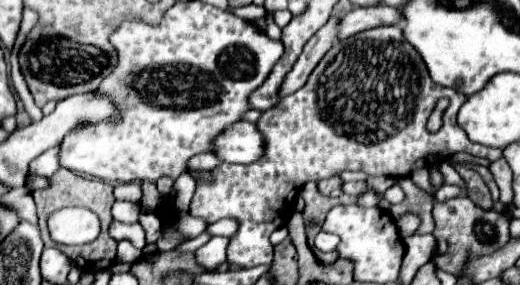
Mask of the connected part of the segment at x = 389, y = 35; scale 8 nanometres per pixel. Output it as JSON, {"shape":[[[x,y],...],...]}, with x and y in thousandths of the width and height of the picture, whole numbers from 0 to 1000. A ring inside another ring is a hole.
{"shape":[[[758,84],[758,91],[727,91],[727,98],[715,98],[715,105],[700,105],[700,112],[692,112],[692,119],[681,119],[677,133],[665,133],[662,147],[646,147],[646,154],[623,189],[623,204],[619,204],[619,211],[612,218],[612,232],[600,246],[592,288],[588,288],[577,316],[569,316],[569,323],[558,330],[554,344],[542,344],[538,372],[531,372],[531,379],[523,379],[523,386],[512,386],[512,393],[504,400],[504,414],[496,421],[496,449],[500,449],[500,463],[508,470],[508,491],[512,491],[512,533],[508,533],[508,547],[504,547],[496,568],[477,575],[477,582],[465,582],[465,575],[423,575],[415,596],[408,596],[412,639],[408,639],[408,646],[385,646],[385,653],[377,660],[377,681],[373,681],[369,716],[365,716],[365,751],[369,751],[369,758],[385,758],[385,765],[392,765],[396,779],[415,779],[415,772],[423,772],[423,765],[454,765],[454,772],[462,779],[462,807],[458,807],[454,828],[442,835],[442,863],[438,863],[438,919],[442,919],[442,926],[458,926],[458,933],[465,933],[465,940],[485,940],[485,933],[500,933],[500,926],[519,926],[519,919],[523,919],[519,821],[523,821],[531,800],[538,800],[538,793],[550,786],[550,772],[554,772],[558,751],[565,744],[565,730],[562,730],[562,723],[565,723],[565,702],[569,702],[577,660],[581,660],[592,632],[612,639],[612,632],[619,632],[619,625],[646,618],[646,611],[654,611],[658,596],[688,596],[688,604],[700,604],[700,611],[708,611],[708,618],[769,618],[769,625],[773,625],[773,618],[785,618],[785,611],[788,611],[792,596],[800,596],[800,589],[812,589],[812,582],[819,582],[819,589],[842,582],[846,568],[854,568],[858,554],[865,554],[865,547],[877,540],[877,533],[904,533],[904,540],[912,540],[912,547],[938,554],[942,568],[962,561],[962,554],[965,554],[965,526],[962,526],[962,519],[938,519],[938,512],[904,498],[904,491],[896,484],[896,463],[881,442],[877,400],[881,400],[885,372],[888,372],[896,351],[900,351],[896,330],[885,330],[885,323],[877,323],[877,316],[869,316],[869,309],[854,309],[854,302],[842,302],[842,295],[831,288],[831,274],[827,274],[827,260],[823,260],[823,246],[819,246],[819,232],[815,232],[815,211],[808,204],[808,189],[800,182],[800,168],[796,168],[788,147],[777,140],[769,91],[762,91],[762,84]],[[846,344],[862,344],[862,351],[865,351],[865,372],[854,386],[854,442],[850,442],[846,463],[823,470],[823,463],[819,463],[819,421],[823,421],[823,400],[835,386],[835,372],[838,372],[838,358],[842,358]]]}

